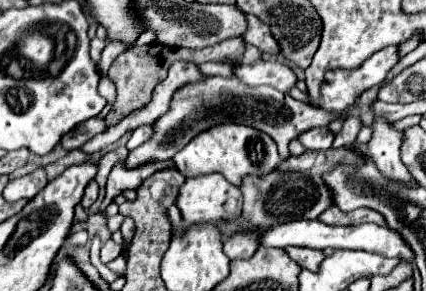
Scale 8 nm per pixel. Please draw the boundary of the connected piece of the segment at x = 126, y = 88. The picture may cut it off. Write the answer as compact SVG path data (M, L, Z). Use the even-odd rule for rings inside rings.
M241 37L227 39L227 41L223 41L219 45L213 45L213 47L207 47L207 49L173 49L173 47L153 43L153 45L141 45L141 47L133 47L129 51L125 51L123 55L119 55L113 61L113 65L109 69L109 75L107 75L117 87L117 101L111 107L111 111L107 113L105 123L115 125L125 115L129 115L131 111L135 111L139 107L145 107L151 99L151 93L153 93L155 85L161 83L167 77L167 71L175 61L191 61L195 65L201 65L201 63L207 63L207 61L215 61L215 63L229 61L229 63L235 65L237 61L243 59L243 53L245 53L245 41Z

